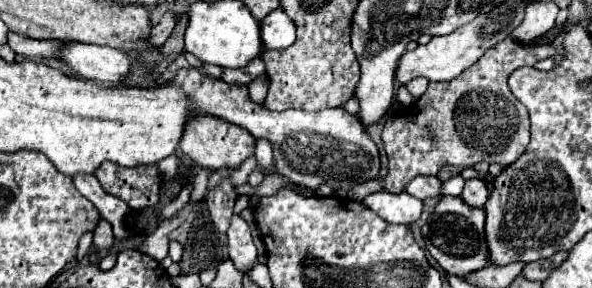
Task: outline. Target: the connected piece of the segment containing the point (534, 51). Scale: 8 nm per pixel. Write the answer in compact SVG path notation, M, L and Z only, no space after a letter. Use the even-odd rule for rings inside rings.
M505 38L503 42L489 48L469 70L449 82L429 82L427 92L415 102L413 112L407 116L387 118L381 140L385 144L385 152L389 158L387 176L381 180L381 188L385 192L399 194L405 190L415 176L435 176L443 166L475 166L477 162L497 162L503 166L513 164L529 144L529 114L525 106L511 94L507 86L507 78L519 66L535 66L539 60L547 56L557 56L559 48L555 44L517 44L513 38Z

